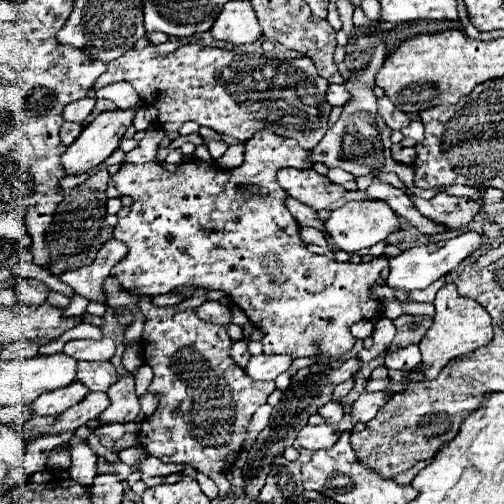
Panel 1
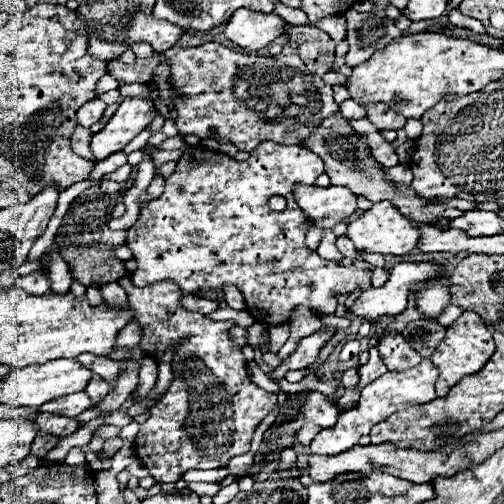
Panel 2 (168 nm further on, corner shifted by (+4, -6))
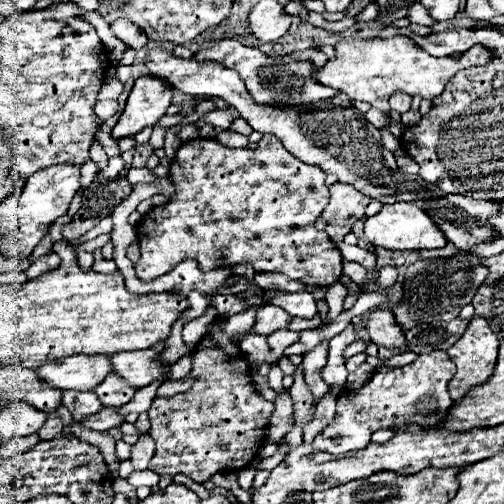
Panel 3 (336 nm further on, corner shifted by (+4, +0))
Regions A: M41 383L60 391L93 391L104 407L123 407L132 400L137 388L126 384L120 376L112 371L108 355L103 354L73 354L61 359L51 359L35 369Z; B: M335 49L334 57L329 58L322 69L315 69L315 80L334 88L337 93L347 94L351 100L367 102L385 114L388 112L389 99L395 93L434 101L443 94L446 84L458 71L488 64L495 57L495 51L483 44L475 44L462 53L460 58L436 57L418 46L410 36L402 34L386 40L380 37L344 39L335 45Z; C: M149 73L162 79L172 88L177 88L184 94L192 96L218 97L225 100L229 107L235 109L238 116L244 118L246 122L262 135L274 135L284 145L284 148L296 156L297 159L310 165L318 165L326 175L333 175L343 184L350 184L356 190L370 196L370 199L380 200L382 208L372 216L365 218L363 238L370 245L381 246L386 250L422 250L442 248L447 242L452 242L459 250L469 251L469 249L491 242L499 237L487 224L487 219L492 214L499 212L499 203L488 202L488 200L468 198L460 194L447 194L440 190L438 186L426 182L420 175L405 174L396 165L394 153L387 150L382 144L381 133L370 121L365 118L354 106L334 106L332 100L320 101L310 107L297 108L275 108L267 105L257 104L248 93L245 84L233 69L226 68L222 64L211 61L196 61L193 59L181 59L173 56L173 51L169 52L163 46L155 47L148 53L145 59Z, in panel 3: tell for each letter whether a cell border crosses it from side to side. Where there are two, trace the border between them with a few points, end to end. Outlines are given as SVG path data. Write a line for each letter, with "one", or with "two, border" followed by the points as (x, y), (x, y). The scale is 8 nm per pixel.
A: two, border (112, 371), (95, 386), (93, 391)
B: one
C: two, border (382, 204), (396, 201), (412, 201), (434, 222), (448, 241)

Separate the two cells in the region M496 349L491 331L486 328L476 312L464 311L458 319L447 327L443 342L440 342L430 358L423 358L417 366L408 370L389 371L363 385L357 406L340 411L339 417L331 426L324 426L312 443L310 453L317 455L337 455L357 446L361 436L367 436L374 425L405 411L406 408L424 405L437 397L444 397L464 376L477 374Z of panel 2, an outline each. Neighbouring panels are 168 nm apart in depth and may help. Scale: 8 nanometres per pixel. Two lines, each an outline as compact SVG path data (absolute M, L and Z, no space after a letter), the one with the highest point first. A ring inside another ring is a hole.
M464 311L458 319L447 327L443 342L431 353L433 365L436 365L440 376L437 379L435 390L437 397L444 397L456 383L464 376L477 374L496 349L491 331L486 328L482 318L476 312Z
M423 358L417 366L408 368L408 370L386 372L375 378L370 384L363 385L357 406L351 410L340 411L336 423L324 426L324 429L310 443L310 453L332 456L350 450L359 444L358 440L361 436L369 435L378 422L383 422L410 406L432 402L437 398L435 385L439 376L440 373L437 371L436 365L433 365L431 358Z

